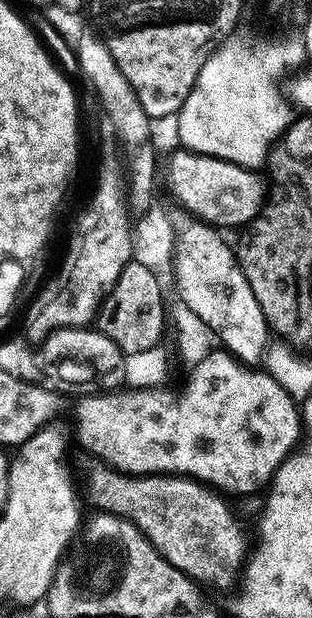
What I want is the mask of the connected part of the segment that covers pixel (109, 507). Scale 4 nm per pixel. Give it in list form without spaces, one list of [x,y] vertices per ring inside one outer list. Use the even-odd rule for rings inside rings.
[[[91,462],[81,492],[95,507],[92,509],[120,516],[141,530],[145,539],[190,580],[208,589],[227,588],[231,583],[232,587],[236,583],[249,552],[249,540],[247,544],[242,526],[216,489],[189,476],[129,476],[110,464]]]

